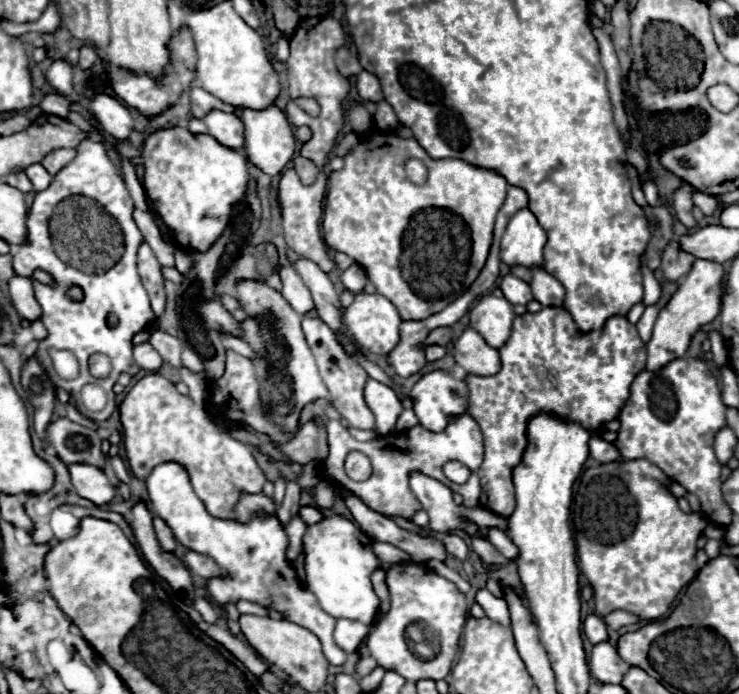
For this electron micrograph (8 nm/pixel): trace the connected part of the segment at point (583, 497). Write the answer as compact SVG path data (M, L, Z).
M620 460L620 462L610 462L610 464L598 464L598 466L590 466L584 470L584 474L580 476L580 484L578 484L578 492L574 496L574 508L572 508L572 520L574 520L574 530L576 530L576 548L578 548L578 566L582 570L582 574L588 578L592 590L594 590L594 602L596 602L596 614L606 616L614 610L628 610L636 616L640 616L642 620L658 620L662 618L672 600L678 596L678 592L696 576L696 540L698 534L706 528L708 520L706 516L698 514L686 514L678 508L678 502L674 498L674 494L670 492L670 478L650 460Z

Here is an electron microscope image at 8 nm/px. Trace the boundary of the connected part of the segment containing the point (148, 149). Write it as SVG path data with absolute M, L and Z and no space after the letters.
M172 126L152 132L142 148L142 160L144 160L144 190L150 202L154 204L156 212L162 216L164 224L174 232L174 244L180 250L194 250L194 252L206 252L218 236L222 236L230 223L228 216L233 212L235 205L246 196L246 188L250 182L248 176L248 160L222 144L218 144L208 134L190 134L186 128Z

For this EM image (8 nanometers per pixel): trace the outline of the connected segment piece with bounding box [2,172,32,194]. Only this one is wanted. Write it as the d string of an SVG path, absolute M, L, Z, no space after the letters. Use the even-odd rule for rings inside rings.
M14 172L14 174L8 174L8 176L4 176L2 178L6 184L10 184L10 186L14 186L14 188L18 188L20 192L30 192L32 190L32 184L30 184L30 180L26 178L26 174L24 172Z

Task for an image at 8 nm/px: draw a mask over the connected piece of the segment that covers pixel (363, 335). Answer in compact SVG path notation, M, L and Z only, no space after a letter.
M360 292L356 294L354 302L344 310L344 326L346 326L346 332L354 338L354 342L358 344L358 348L366 354L382 354L386 356L400 340L400 334L398 334L398 328L400 328L400 314L396 310L396 306L384 298L382 294L366 294L366 292Z

